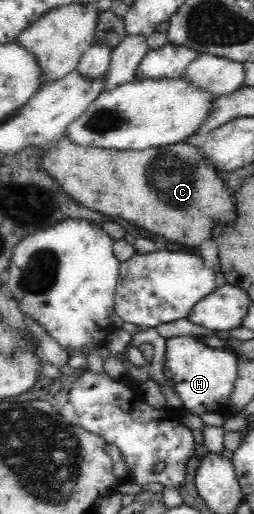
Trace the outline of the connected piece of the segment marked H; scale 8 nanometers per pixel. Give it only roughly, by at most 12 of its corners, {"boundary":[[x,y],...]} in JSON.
{"boundary":[[194,336],[166,343],[184,408],[232,414],[238,354]]}

